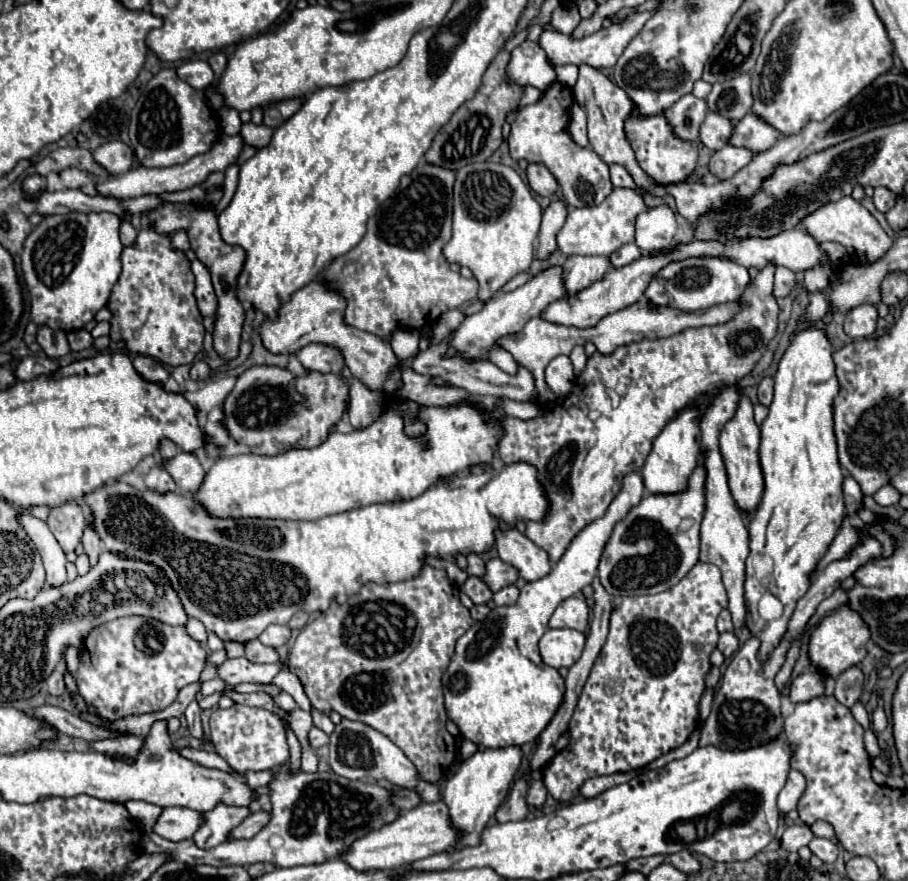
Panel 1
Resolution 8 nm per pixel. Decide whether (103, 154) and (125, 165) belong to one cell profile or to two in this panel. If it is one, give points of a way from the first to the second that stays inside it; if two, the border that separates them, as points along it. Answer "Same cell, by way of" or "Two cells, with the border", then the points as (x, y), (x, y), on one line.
Same cell, by way of (108, 165)

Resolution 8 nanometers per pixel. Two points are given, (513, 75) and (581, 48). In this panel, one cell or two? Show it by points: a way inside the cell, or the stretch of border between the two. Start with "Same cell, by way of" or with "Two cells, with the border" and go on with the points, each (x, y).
Two cells, with the border (538, 42), (538, 44), (541, 46), (541, 49), (545, 51), (549, 63), (555, 68)

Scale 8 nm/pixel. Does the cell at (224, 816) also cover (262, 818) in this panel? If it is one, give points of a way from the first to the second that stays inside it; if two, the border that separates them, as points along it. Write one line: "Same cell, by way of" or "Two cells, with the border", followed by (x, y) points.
Two cells, with the border (228, 840), (229, 831), (232, 831), (233, 827), (237, 827), (238, 824), (241, 824), (250, 814)

